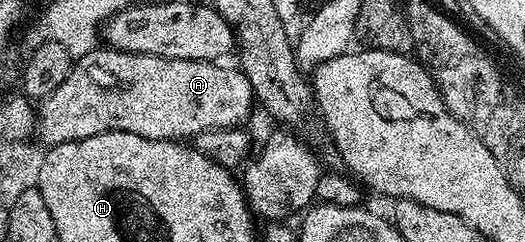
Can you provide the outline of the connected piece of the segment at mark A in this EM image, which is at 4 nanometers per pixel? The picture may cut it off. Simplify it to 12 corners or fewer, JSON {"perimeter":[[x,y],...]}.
{"perimeter":[[97,47],[39,102],[44,147],[243,126],[239,68]]}

